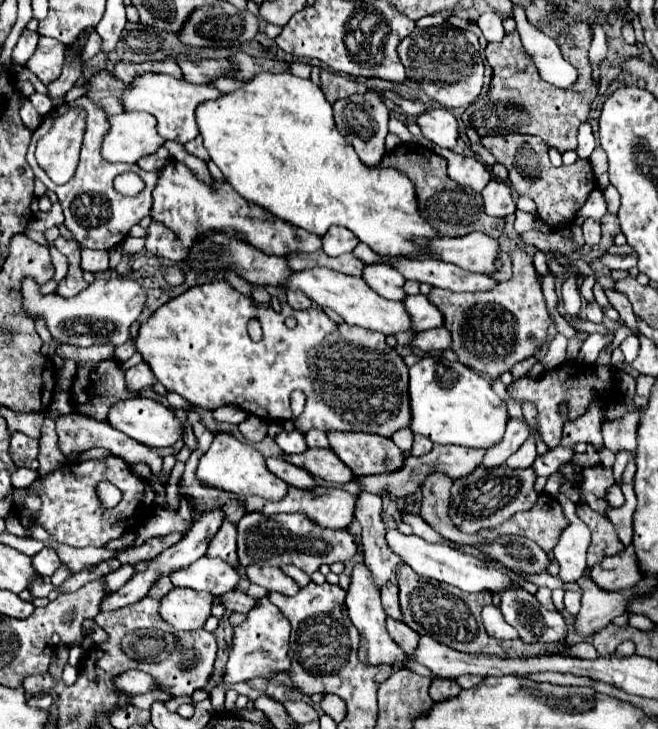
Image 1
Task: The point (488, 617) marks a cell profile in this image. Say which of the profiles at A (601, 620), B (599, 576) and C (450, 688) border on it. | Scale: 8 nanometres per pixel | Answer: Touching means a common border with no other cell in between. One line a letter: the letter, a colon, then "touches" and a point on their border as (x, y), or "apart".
A: apart
B: apart
C: apart

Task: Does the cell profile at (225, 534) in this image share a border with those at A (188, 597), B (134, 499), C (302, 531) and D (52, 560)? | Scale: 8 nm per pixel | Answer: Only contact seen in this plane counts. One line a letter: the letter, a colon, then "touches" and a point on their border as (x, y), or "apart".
A: apart
B: apart
C: touches (236, 545)
D: apart

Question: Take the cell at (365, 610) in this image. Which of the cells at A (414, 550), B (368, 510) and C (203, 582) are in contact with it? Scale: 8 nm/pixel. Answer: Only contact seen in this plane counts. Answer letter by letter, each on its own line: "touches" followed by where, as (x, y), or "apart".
A: apart
B: touches (372, 574)
C: apart

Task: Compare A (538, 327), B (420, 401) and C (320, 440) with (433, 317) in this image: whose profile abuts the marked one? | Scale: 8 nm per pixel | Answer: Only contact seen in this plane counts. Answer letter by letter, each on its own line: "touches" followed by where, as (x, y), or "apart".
A: touches (436, 307)
B: apart
C: apart

